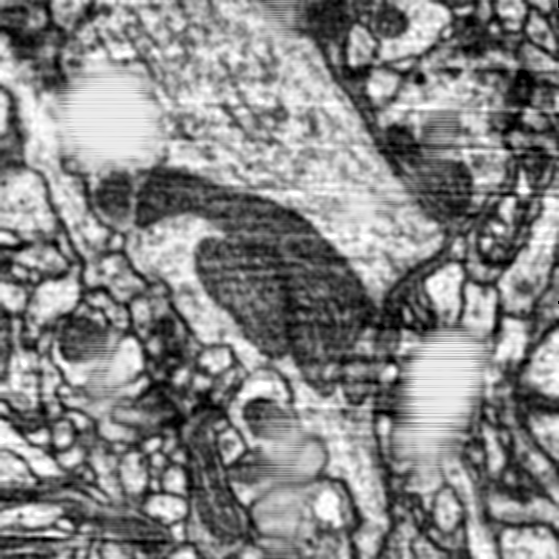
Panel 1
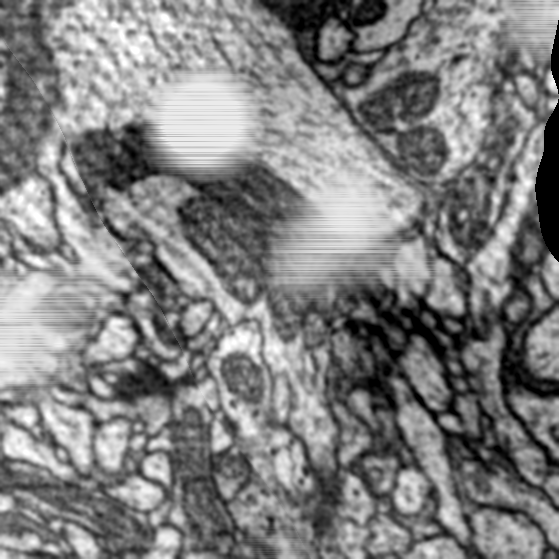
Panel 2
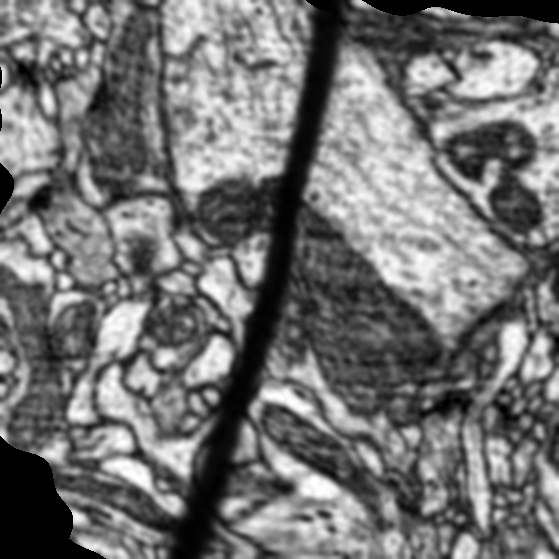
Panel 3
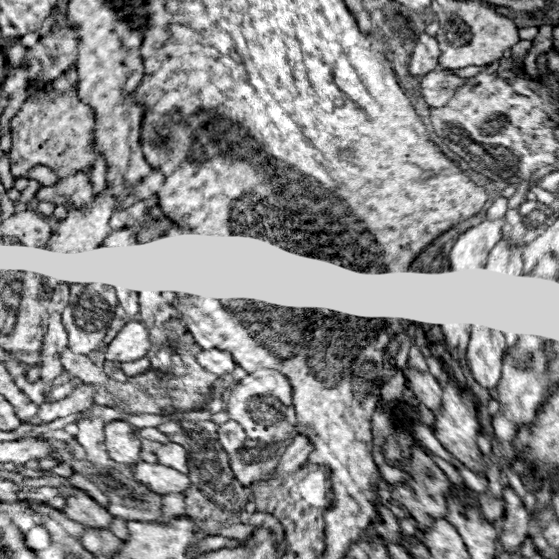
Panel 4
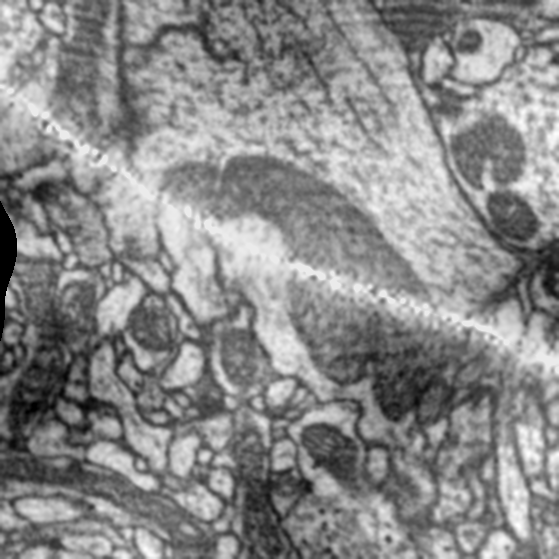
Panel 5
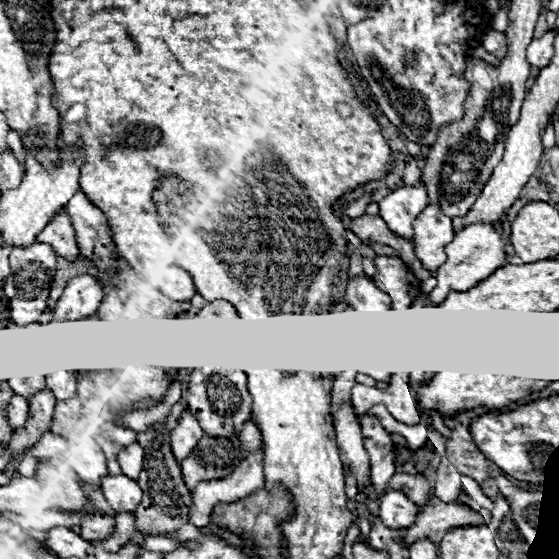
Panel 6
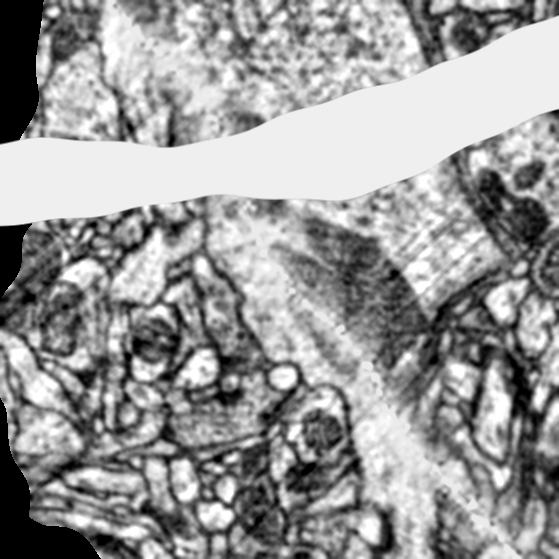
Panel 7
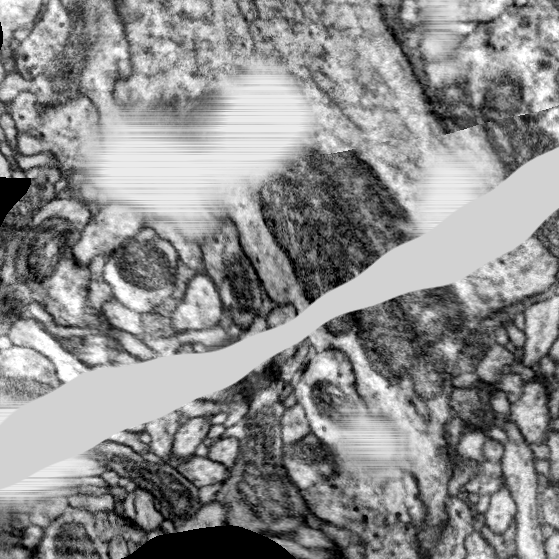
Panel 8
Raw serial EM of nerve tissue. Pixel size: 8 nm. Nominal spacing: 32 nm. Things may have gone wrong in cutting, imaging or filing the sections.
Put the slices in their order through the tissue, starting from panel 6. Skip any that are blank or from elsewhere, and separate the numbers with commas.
6, 7, 4, 1, 8, 2, 5, 3

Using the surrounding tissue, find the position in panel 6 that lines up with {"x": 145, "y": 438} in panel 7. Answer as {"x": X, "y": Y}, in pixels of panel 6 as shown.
{"x": 33, "y": 437}

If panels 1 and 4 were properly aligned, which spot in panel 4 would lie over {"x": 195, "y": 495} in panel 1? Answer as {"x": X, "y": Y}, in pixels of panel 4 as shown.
{"x": 197, "y": 473}

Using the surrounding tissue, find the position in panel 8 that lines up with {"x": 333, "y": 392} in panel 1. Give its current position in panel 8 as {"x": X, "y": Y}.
{"x": 400, "y": 382}

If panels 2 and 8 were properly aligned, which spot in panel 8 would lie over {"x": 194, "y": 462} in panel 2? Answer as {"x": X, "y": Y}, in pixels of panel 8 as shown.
{"x": 262, "y": 449}

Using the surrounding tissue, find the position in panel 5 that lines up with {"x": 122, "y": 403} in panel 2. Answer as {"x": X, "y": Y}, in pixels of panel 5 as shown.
{"x": 192, "y": 424}

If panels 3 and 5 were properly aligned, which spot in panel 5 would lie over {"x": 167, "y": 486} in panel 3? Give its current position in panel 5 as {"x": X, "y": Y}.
{"x": 145, "y": 467}

